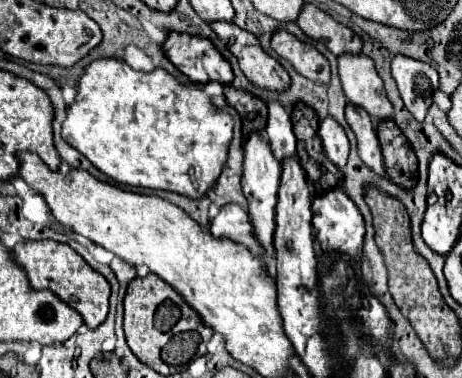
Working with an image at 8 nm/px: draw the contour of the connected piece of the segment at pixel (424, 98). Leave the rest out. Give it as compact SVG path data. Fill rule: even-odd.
M395 55L391 61L391 75L397 83L407 111L417 121L423 121L429 105L433 103L433 93L439 89L435 67L423 61L415 61L411 57Z

